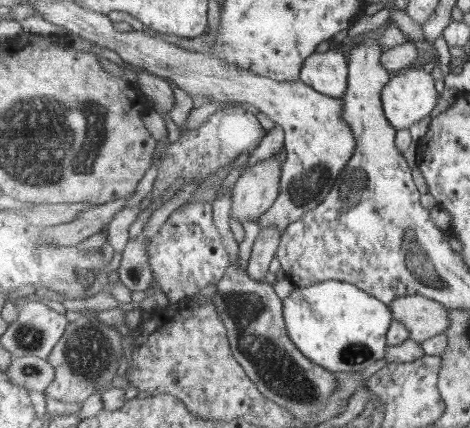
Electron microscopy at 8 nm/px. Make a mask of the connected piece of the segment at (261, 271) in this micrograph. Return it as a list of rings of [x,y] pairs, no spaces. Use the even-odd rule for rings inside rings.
[[[273,226],[260,228],[247,260],[246,272],[250,274],[250,278],[258,281],[264,280],[270,268],[270,262],[274,260],[274,256],[277,256],[282,235],[280,228],[273,228]]]

